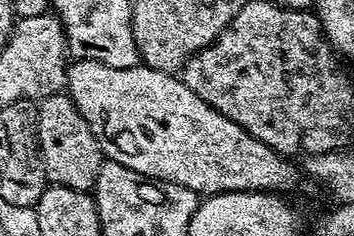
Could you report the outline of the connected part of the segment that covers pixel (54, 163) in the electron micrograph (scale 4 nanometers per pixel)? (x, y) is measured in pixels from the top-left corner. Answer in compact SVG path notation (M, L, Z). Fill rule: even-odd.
M47 96L39 101L36 109L36 142L44 167L44 179L49 185L79 192L95 189L98 170L106 157L100 150L98 138L94 138L86 118L82 118L71 96Z

